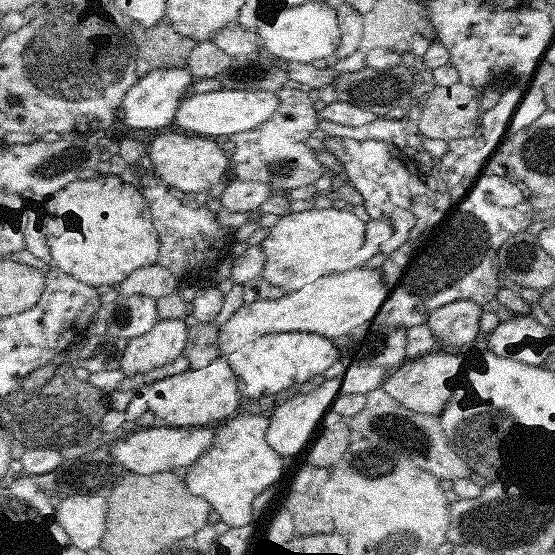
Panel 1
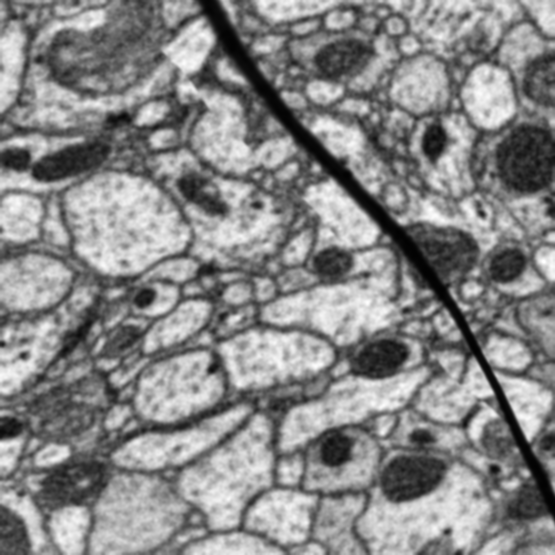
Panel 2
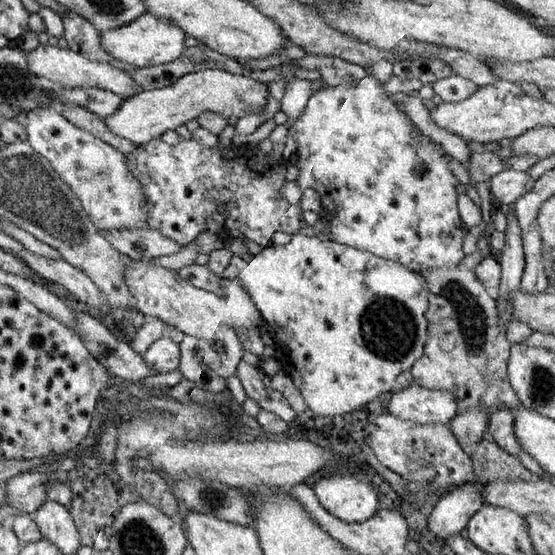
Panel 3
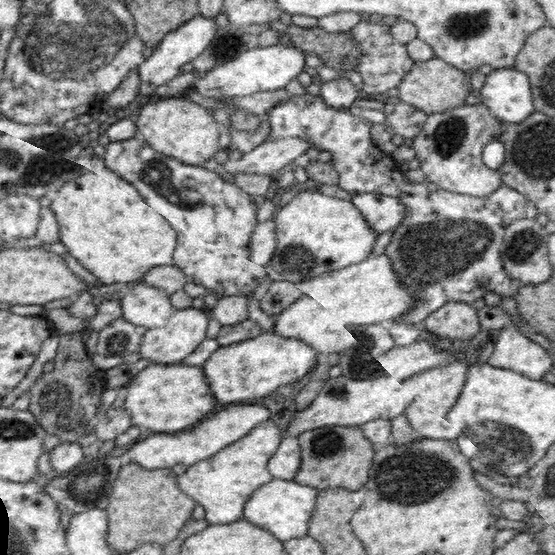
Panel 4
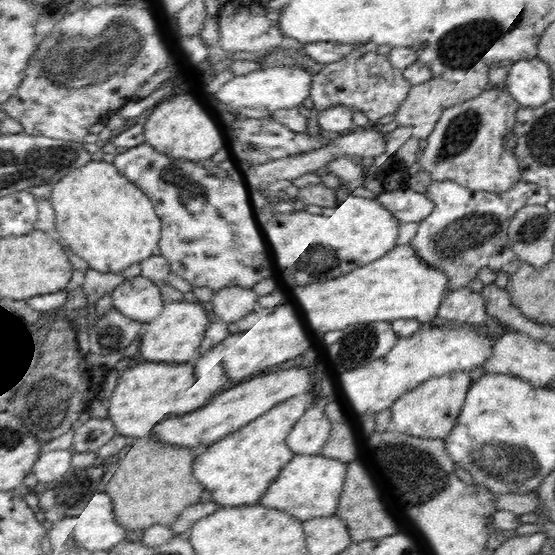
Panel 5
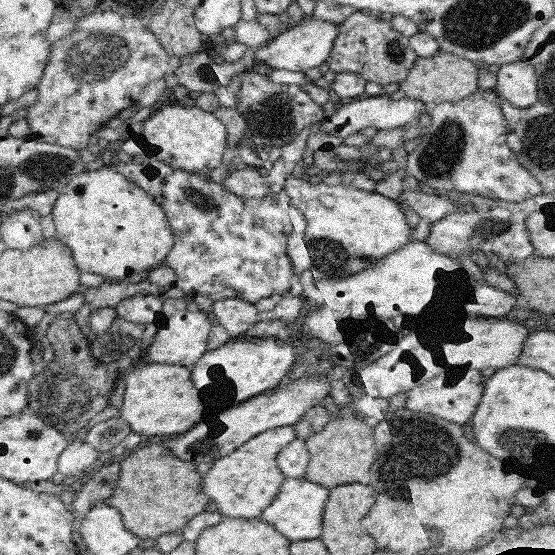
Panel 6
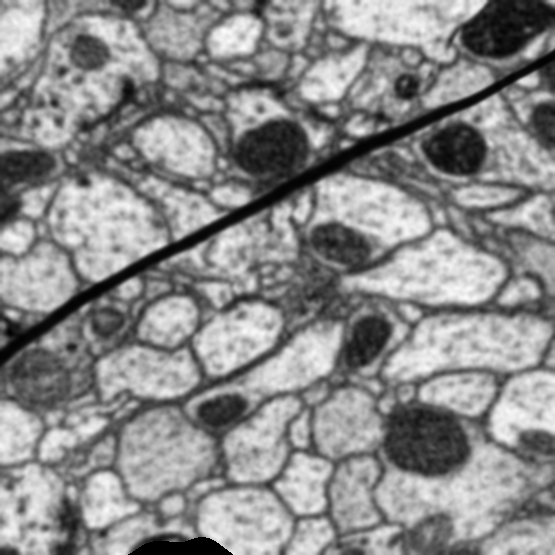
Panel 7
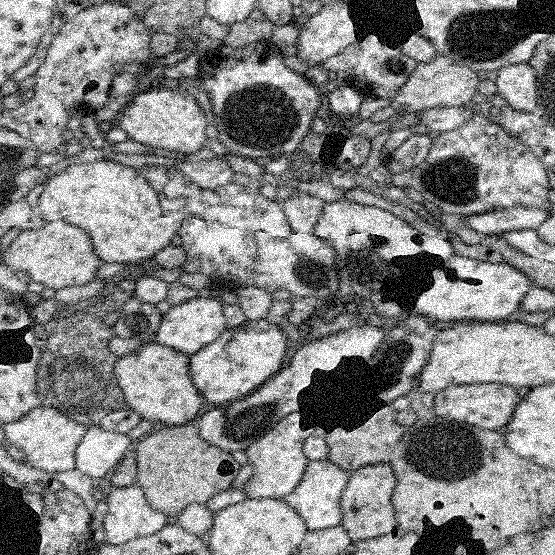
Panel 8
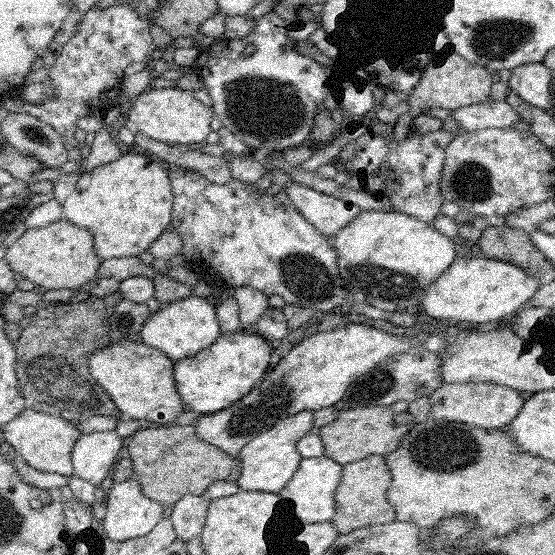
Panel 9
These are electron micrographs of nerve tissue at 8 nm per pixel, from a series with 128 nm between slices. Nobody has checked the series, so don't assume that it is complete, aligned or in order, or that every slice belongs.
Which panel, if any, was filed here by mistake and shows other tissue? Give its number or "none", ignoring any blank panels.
3

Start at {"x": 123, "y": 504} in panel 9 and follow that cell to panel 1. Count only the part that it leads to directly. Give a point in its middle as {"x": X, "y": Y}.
{"x": 84, "y": 517}

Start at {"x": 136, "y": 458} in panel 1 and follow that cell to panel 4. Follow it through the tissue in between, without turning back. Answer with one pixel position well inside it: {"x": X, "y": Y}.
{"x": 200, "y": 444}

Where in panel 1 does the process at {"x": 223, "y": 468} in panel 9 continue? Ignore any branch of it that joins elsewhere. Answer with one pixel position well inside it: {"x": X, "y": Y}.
{"x": 153, "y": 510}

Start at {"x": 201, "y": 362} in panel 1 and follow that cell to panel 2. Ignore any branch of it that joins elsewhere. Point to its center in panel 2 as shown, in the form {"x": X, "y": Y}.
{"x": 227, "y": 321}

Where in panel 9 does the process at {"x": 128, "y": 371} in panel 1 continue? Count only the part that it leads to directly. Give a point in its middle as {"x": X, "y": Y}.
{"x": 181, "y": 330}

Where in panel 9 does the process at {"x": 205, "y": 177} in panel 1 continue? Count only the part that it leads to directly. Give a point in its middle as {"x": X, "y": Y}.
{"x": 173, "y": 115}

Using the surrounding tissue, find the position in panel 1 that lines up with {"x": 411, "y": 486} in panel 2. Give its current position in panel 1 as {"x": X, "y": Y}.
{"x": 384, "y": 469}

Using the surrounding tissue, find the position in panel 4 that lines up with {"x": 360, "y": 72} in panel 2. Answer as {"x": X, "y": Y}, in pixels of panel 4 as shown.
{"x": 371, "y": 74}

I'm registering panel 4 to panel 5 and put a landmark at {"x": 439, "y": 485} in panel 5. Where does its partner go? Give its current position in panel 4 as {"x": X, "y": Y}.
{"x": 463, "y": 479}

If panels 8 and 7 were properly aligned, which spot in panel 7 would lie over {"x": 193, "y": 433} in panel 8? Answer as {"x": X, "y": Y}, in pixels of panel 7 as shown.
{"x": 188, "y": 411}

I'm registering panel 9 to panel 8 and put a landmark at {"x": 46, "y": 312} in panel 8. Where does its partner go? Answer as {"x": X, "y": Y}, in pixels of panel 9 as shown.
{"x": 26, "y": 312}

